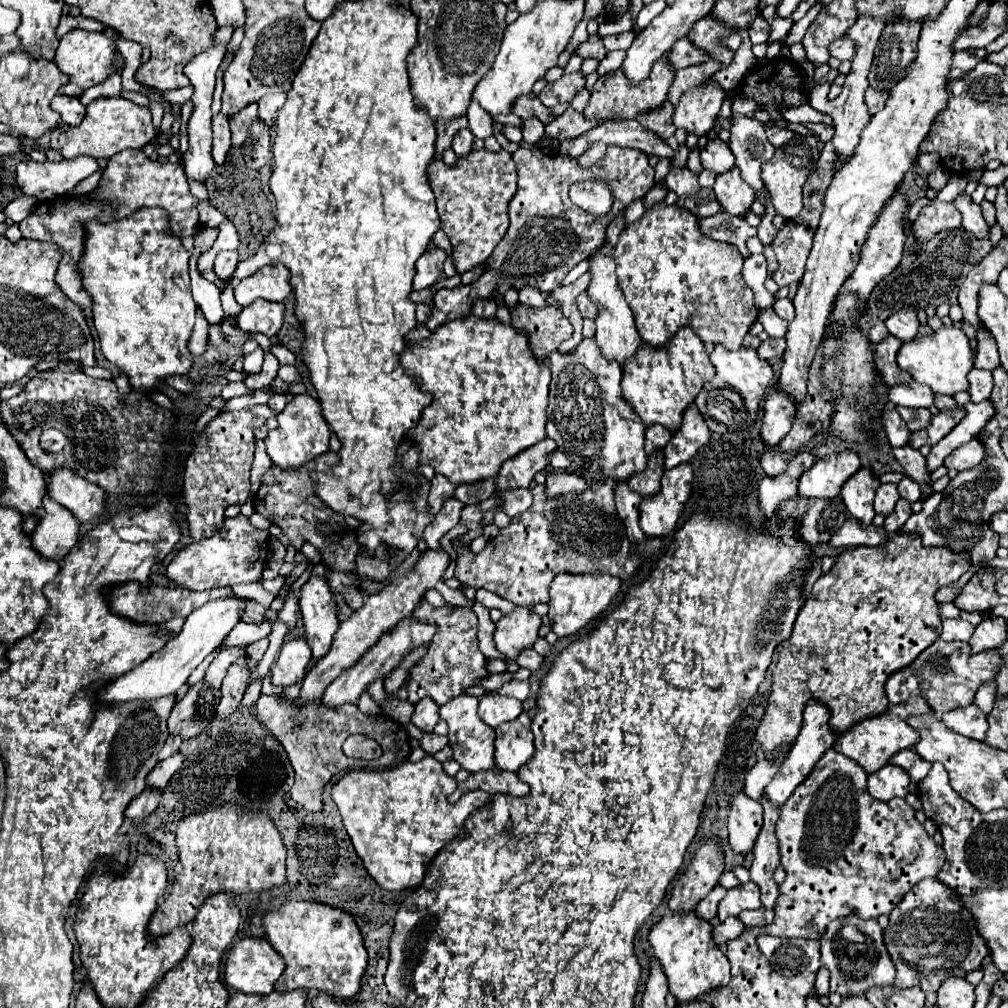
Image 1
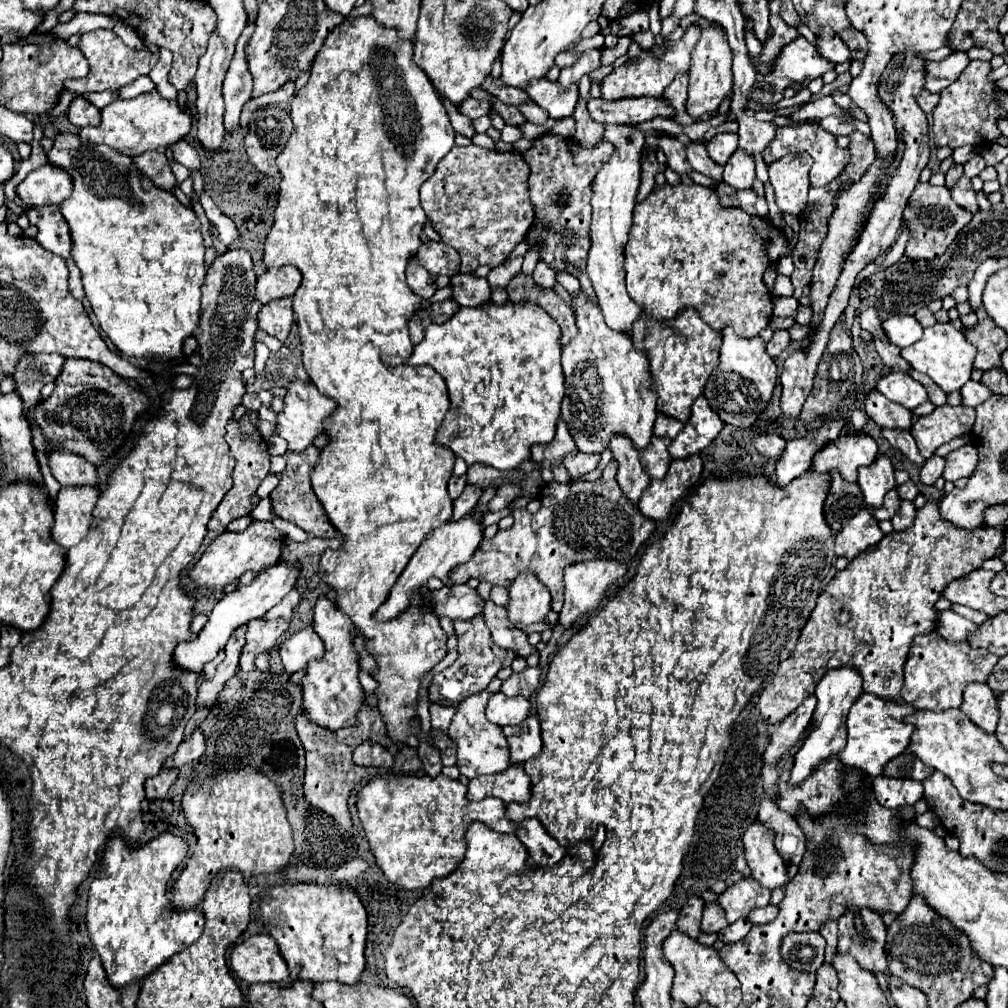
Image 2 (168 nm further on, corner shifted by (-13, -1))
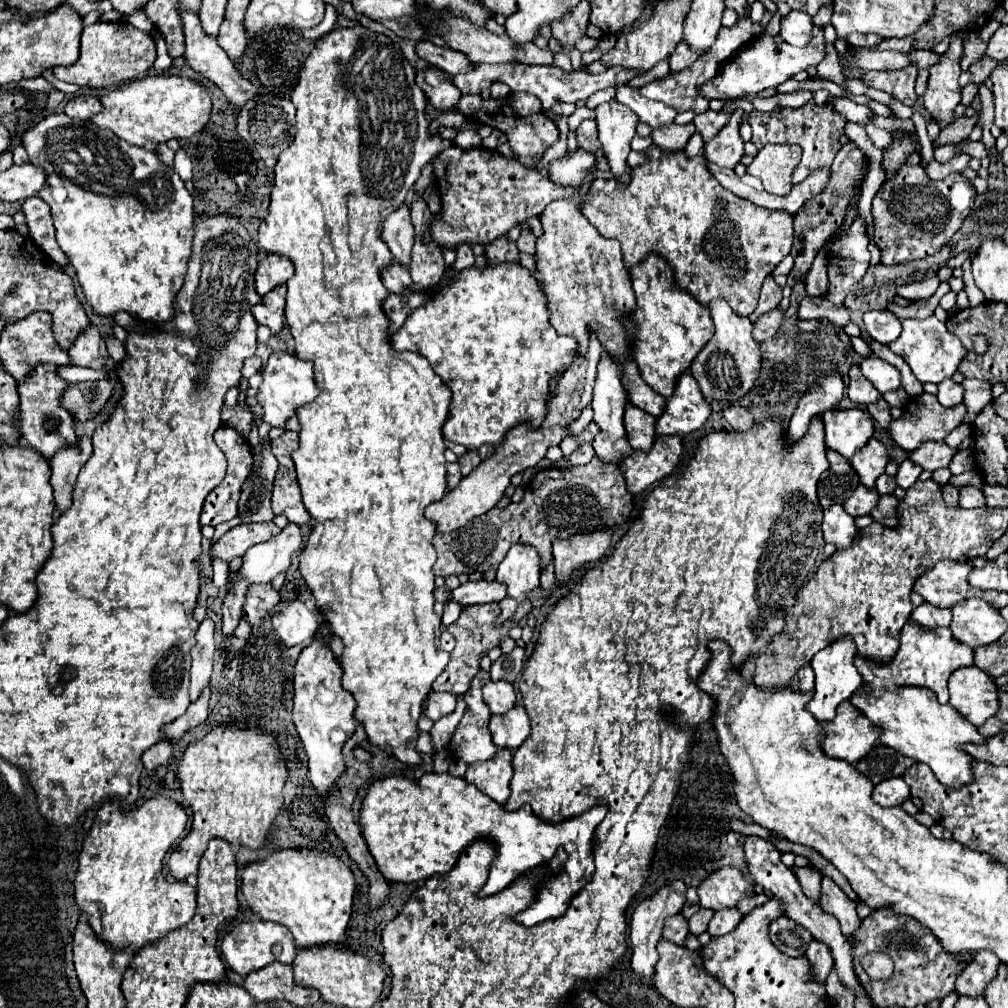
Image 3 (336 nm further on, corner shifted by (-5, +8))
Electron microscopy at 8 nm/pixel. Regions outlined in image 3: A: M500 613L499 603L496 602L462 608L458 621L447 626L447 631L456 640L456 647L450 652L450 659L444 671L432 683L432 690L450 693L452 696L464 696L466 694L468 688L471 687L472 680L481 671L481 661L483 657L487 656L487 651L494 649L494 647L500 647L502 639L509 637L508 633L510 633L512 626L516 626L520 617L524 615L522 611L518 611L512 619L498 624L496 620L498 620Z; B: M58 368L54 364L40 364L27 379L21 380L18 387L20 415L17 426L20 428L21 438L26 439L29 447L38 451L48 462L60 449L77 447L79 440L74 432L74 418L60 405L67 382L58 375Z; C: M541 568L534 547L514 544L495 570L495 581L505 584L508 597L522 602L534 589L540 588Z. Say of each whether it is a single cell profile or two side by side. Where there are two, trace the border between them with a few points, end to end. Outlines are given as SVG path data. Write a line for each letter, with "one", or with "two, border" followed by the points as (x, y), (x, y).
A: one
B: one
C: one

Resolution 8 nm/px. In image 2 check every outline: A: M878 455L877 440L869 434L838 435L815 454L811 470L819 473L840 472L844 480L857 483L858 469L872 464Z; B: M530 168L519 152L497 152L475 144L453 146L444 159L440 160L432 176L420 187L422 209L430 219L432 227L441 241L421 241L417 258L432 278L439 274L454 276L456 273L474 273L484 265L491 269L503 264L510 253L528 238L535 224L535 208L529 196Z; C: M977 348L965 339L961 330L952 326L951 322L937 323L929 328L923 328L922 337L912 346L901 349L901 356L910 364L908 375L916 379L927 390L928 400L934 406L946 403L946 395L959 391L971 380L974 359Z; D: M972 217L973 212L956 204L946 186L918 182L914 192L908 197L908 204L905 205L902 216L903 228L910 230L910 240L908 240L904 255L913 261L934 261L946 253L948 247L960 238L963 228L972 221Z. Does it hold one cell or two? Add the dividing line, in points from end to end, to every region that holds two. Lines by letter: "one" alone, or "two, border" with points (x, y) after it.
A: one
B: two, border (441, 241), (457, 251), (460, 271)
C: two, border (911, 367), (926, 374), (947, 394)
D: one

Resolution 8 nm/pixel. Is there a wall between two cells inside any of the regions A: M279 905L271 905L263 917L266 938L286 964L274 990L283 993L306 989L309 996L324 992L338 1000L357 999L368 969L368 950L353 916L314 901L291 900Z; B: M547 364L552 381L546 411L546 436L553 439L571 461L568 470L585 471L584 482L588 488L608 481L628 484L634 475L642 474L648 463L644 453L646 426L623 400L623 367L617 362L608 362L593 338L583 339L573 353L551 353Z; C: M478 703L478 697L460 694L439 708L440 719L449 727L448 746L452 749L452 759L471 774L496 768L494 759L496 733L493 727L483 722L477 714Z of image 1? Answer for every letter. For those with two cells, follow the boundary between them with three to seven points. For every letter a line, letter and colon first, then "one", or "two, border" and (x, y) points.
A: one
B: one
C: one

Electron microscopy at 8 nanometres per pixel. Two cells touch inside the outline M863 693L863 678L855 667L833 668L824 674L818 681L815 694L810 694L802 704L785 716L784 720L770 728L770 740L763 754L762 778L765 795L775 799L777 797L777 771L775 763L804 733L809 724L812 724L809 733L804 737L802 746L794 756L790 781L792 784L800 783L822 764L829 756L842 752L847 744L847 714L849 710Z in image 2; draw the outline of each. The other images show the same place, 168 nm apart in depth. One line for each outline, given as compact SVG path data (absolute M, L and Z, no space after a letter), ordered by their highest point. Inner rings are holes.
M855 667L833 668L822 676L815 688L817 704L811 718L812 727L794 756L789 782L792 784L800 783L829 756L842 752L847 744L847 714L852 704L858 700L862 693L863 678Z
M810 694L802 704L785 716L784 720L770 728L770 740L763 754L762 778L765 795L775 799L777 797L777 771L775 763L804 733L816 708L817 699L815 694Z

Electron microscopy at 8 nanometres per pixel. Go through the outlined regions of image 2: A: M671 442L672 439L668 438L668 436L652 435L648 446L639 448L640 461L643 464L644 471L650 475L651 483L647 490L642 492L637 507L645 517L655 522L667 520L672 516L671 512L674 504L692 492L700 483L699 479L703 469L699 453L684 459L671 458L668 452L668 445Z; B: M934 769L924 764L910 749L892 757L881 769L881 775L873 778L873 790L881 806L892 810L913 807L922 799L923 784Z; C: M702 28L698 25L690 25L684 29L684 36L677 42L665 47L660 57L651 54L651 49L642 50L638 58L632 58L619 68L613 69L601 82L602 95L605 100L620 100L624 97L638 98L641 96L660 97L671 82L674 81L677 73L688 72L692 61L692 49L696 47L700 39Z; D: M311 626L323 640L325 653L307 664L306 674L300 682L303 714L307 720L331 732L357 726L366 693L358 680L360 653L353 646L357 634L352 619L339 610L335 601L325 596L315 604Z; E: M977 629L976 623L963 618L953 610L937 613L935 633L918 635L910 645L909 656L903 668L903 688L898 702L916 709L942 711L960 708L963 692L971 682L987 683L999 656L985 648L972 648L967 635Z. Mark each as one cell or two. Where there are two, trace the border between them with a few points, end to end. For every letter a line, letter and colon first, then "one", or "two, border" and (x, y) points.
A: two, border (672, 458), (669, 461), (665, 474), (662, 477), (651, 479)
B: two, border (881, 775), (888, 778), (910, 778), (921, 781)
C: one
D: one
E: two, border (935, 633), (948, 642), (966, 641)

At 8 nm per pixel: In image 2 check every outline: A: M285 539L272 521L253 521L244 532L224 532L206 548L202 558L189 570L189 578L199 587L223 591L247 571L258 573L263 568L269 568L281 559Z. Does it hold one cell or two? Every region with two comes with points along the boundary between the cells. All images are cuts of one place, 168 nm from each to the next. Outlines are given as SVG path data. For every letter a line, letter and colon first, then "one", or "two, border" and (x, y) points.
A: one

